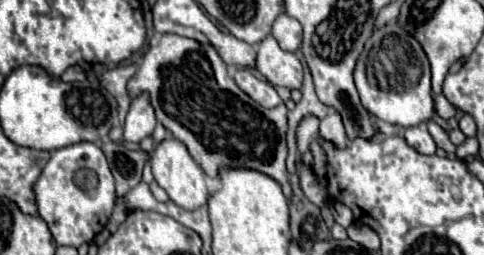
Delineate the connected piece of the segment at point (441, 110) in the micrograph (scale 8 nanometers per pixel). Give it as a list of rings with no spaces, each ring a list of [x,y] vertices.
[[[434,96],[434,104],[436,104],[436,112],[442,116],[442,118],[454,118],[456,114],[458,114],[458,110],[456,110],[456,106],[454,104],[450,104],[448,100],[446,100],[446,96]]]

